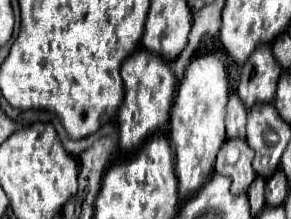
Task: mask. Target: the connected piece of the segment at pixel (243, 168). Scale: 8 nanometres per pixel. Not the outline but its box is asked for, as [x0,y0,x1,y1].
[215,140,255,192]

